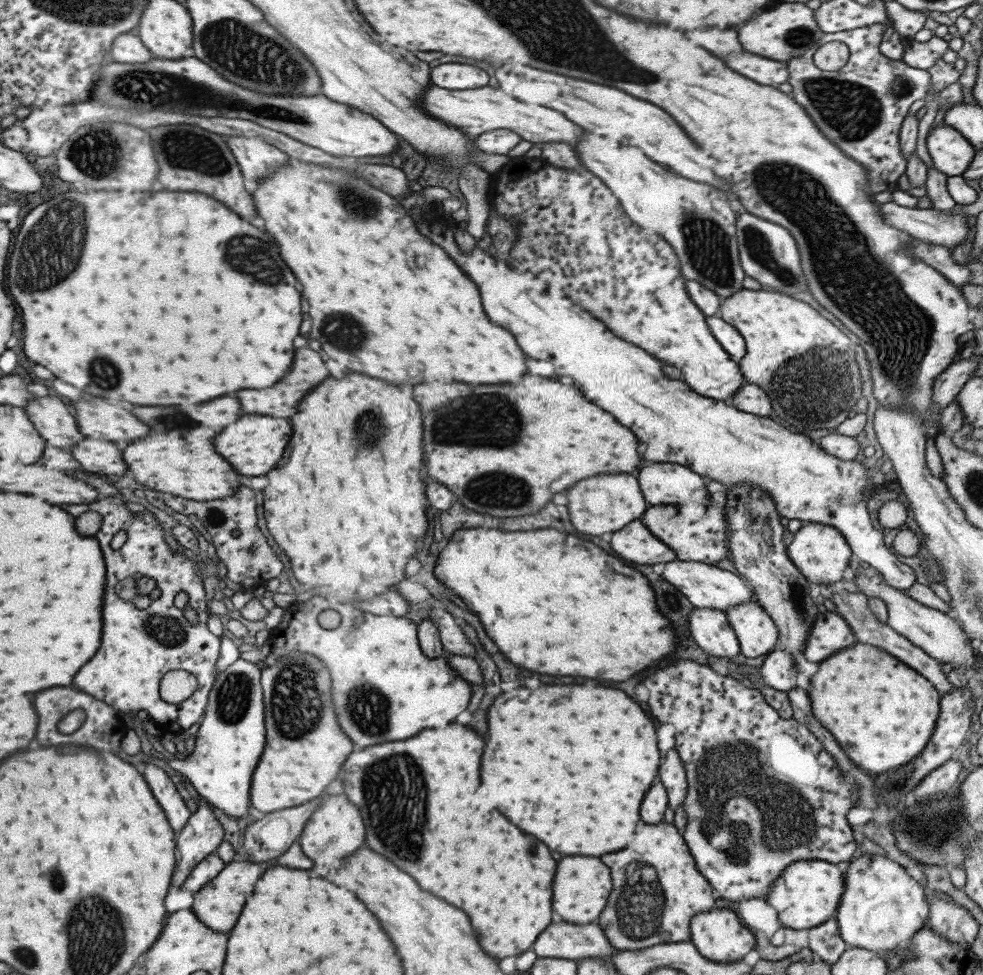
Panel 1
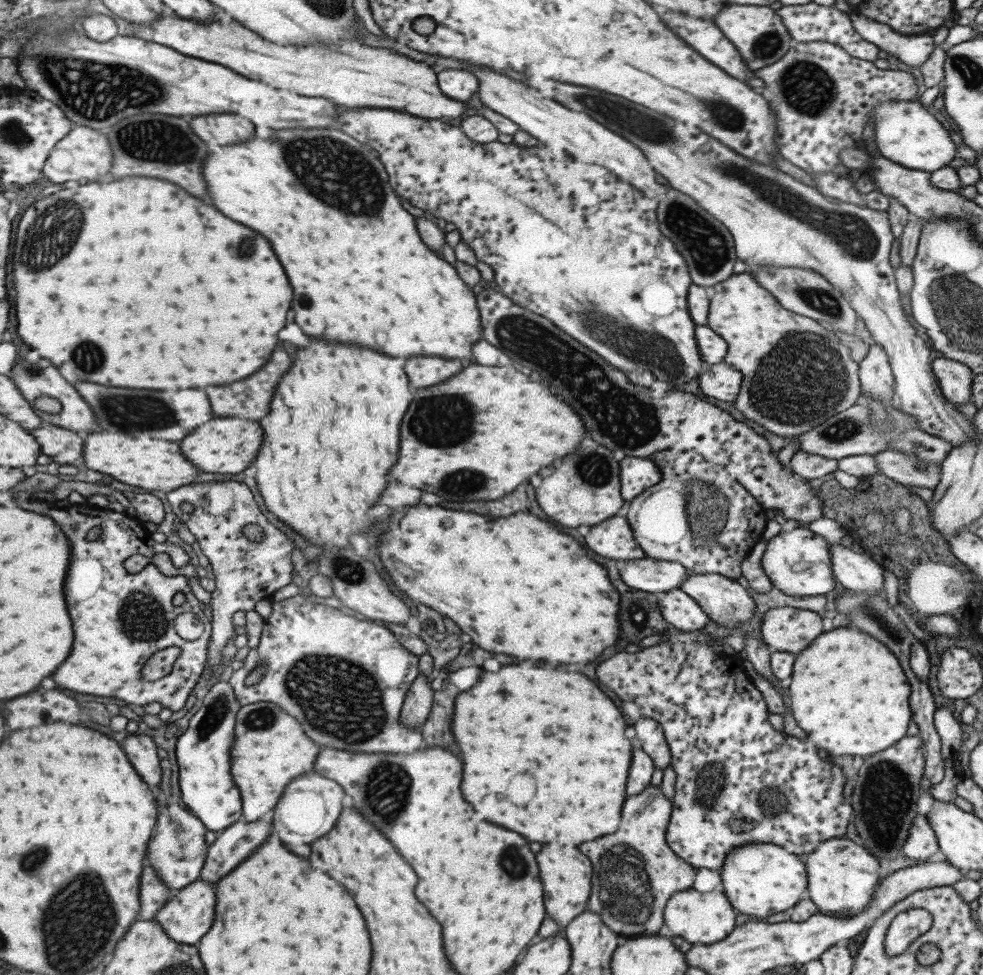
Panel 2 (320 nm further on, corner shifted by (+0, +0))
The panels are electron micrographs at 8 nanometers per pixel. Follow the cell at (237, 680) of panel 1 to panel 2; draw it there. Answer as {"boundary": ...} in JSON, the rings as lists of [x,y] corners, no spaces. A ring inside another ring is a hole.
{"boundary":[[[217,681],[203,696],[201,706],[191,716],[187,730],[177,738],[175,744],[181,800],[211,832],[231,826],[242,814],[239,789],[235,787],[230,774],[229,757],[235,730],[235,713],[240,706],[229,684]]]}

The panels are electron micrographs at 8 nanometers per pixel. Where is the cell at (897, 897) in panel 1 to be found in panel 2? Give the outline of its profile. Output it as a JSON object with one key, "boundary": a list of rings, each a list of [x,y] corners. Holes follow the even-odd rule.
{"boundary":[[[845,837],[820,842],[817,850],[803,858],[808,882],[805,895],[820,913],[827,916],[839,918],[862,913],[868,907],[868,902],[872,901],[878,880],[883,878],[877,873],[877,858]]]}

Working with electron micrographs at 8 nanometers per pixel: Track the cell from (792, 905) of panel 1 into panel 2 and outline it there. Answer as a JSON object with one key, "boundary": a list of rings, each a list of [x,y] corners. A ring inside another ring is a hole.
{"boundary":[[[749,843],[735,848],[724,856],[719,876],[722,893],[734,910],[761,920],[770,914],[789,910],[801,896],[805,896],[808,883],[804,858],[787,853],[771,843]]]}

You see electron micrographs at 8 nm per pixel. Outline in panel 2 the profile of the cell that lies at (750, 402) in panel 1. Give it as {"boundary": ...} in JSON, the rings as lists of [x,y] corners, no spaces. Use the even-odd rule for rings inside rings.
{"boundary":[[[723,361],[706,365],[706,369],[696,378],[701,393],[723,402],[731,402],[736,399],[741,374],[727,365]]]}

